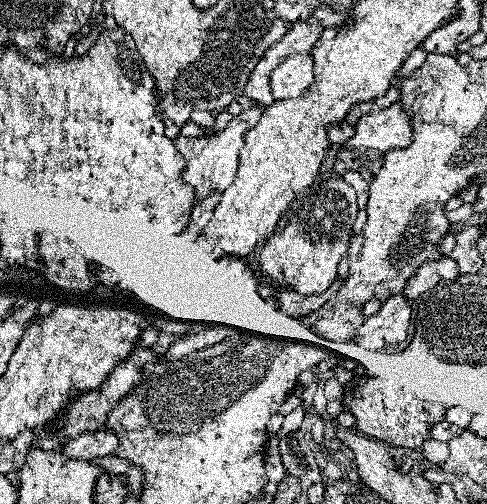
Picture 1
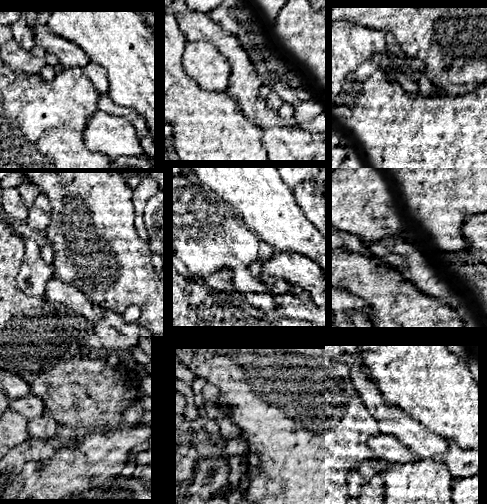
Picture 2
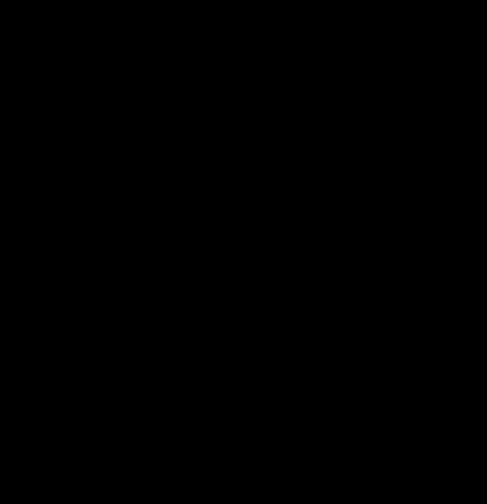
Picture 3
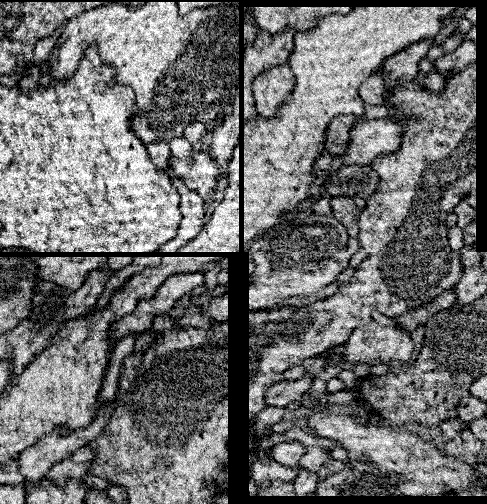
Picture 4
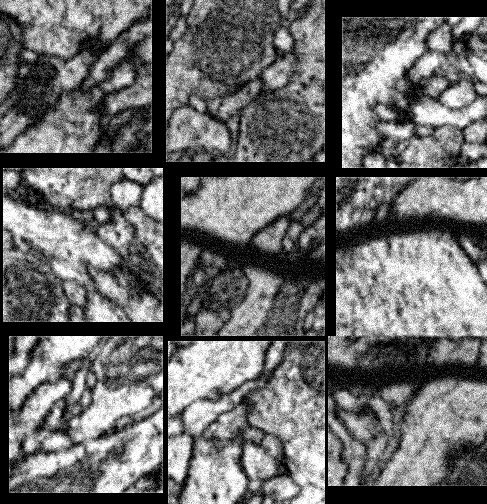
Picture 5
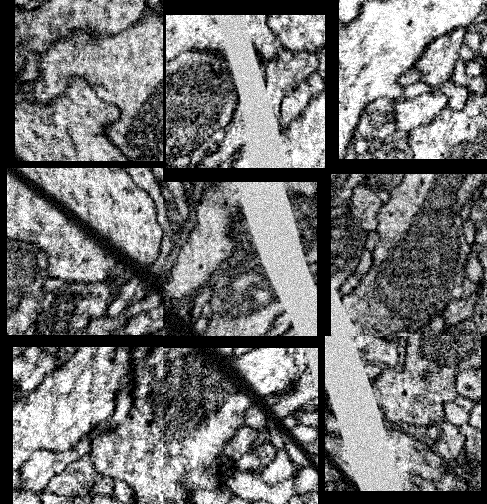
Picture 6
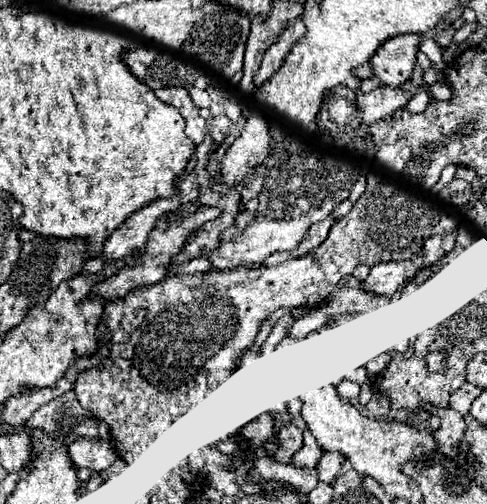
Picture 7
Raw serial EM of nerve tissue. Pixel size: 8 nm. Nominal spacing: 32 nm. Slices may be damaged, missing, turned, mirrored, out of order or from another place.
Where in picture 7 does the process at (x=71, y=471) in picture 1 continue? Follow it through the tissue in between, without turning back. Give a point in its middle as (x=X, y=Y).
(x=43, y=499)

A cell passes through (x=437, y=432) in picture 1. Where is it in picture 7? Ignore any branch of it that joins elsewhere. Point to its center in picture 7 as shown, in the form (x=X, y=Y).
(x=461, y=401)

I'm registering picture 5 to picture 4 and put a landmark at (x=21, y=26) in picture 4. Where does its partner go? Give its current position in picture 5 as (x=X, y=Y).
(x=362, y=190)

